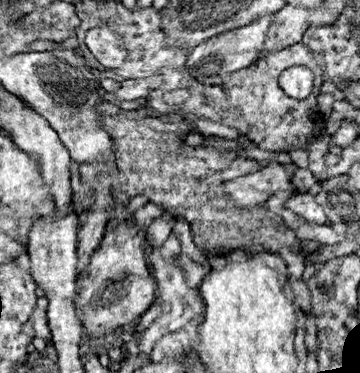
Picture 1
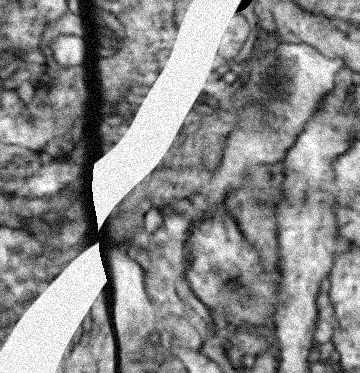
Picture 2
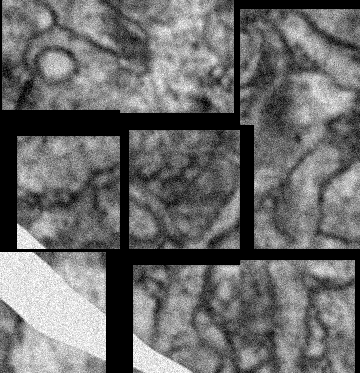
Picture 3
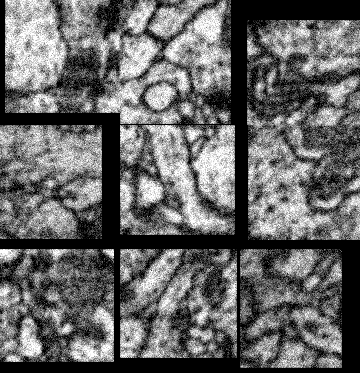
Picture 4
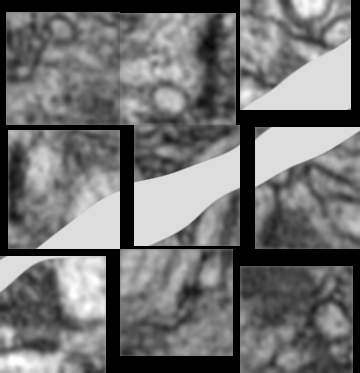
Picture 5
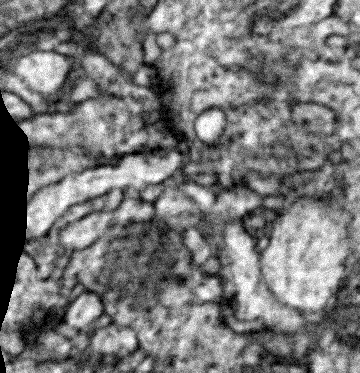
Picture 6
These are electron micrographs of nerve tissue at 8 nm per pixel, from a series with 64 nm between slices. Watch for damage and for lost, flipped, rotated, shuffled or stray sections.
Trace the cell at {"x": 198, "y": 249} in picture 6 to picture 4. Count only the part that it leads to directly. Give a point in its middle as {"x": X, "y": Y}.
{"x": 148, "y": 191}

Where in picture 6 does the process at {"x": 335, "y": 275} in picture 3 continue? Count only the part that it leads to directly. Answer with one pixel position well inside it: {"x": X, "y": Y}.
{"x": 86, "y": 232}

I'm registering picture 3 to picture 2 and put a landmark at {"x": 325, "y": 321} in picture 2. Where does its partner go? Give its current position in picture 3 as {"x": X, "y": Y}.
{"x": 319, "y": 340}

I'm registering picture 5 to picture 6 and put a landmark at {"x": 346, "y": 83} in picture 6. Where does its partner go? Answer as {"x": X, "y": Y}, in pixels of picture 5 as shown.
{"x": 54, "y": 64}

